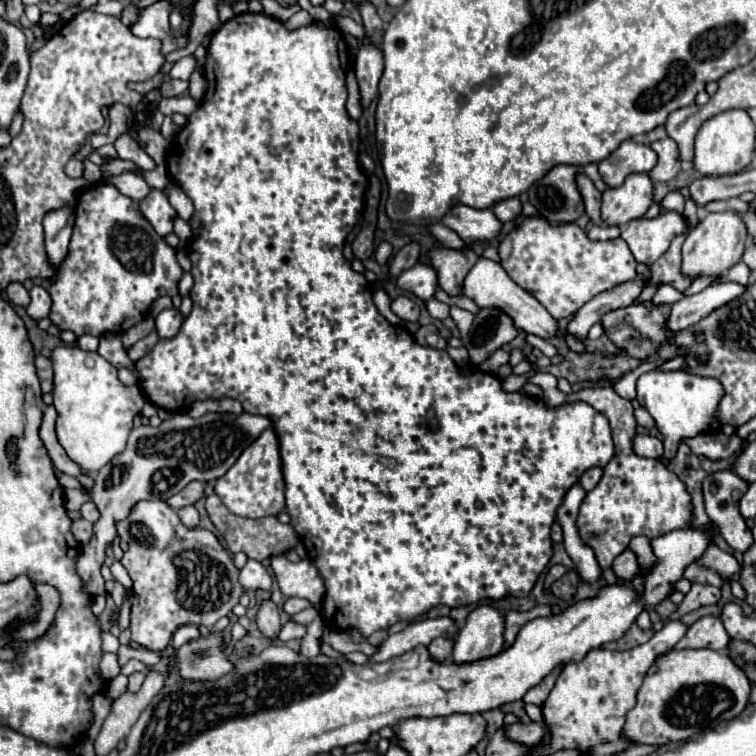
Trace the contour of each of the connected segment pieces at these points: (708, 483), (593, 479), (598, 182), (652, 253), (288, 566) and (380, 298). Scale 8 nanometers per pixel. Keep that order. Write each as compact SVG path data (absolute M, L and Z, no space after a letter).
M716 471L704 479L704 501L710 521L718 527L720 535L734 549L744 553L754 543L750 529L740 515L738 503L744 497L748 483L742 483L732 471Z
M594 467L594 469L590 469L590 471L586 471L586 475L582 475L582 479L580 479L580 485L582 485L582 489L584 491L592 491L596 485L598 485L598 481L602 479L602 469L600 467Z
M590 163L584 167L584 172L587 174L587 176L593 181L596 188L600 192L604 192L607 189L607 185L602 180L599 171L598 171L598 165L595 163Z
M666 211L654 219L632 219L624 225L622 239L638 263L652 265L668 249L670 241L686 231L686 219L676 211Z
M284 555L272 557L272 569L276 573L276 581L280 591L286 597L302 597L308 599L312 605L318 605L324 595L324 583L308 559L298 563L290 563Z
M374 289L374 303L376 303L380 315L382 315L388 323L392 323L392 325L400 325L400 319L398 319L398 317L392 313L392 309L390 309L390 299L388 299L386 291L378 291L378 289Z

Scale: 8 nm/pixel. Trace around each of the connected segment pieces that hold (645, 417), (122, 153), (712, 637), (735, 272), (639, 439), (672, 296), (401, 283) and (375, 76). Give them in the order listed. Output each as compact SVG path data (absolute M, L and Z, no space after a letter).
M636 407L634 415L636 415L638 425L640 425L640 427L644 427L644 429L652 429L652 427L656 425L656 423L654 423L654 419L650 417L650 413L648 413L644 407Z
M124 133L124 135L120 135L118 139L116 139L116 143L114 143L114 147L116 147L116 151L118 151L118 157L120 159L128 159L128 161L132 161L132 163L136 163L140 169L154 169L156 165L154 165L154 161L142 151L142 147L128 135L128 133Z
M708 615L708 617L698 619L694 625L690 625L688 633L684 635L684 639L680 639L674 645L674 649L708 647L708 649L716 649L716 651L726 651L728 643L730 643L730 635L722 627L722 621L718 617Z
M738 261L728 273L724 273L716 283L724 283L724 281L734 281L734 283L742 283L748 285L748 277L750 277L750 269L744 261Z
M636 435L634 437L634 451L642 457L662 457L664 455L664 445L658 437L652 435Z
M662 285L658 291L656 291L656 295L652 297L652 303L674 303L674 301L680 301L684 297L684 293L680 293L680 291L676 291L672 285Z
M414 265L408 271L402 271L402 275L396 279L396 285L412 295L416 295L422 301L428 301L430 297L434 297L436 285L438 285L438 277L436 271L430 265Z
M364 45L361 47L354 67L356 67L358 85L360 85L362 107L366 109L370 105L370 101L376 97L378 81L380 81L382 71L384 71L384 59L382 59L380 45Z

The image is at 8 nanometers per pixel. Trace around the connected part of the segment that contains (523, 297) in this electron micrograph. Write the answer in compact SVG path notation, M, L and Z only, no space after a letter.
M484 257L476 261L476 265L470 269L470 275L466 275L466 297L470 297L478 307L490 307L490 303L494 303L494 307L502 307L502 311L510 311L510 315L514 315L514 323L518 323L518 329L524 333L550 339L556 337L560 331L558 321L542 307L542 303L536 297L532 297L528 291L524 291L520 285L516 285L506 275L504 267L496 261Z

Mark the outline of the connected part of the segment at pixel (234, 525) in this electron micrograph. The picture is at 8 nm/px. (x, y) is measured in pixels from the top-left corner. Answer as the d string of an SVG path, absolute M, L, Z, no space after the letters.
M208 495L206 497L206 511L210 515L210 521L214 523L214 527L220 531L220 535L226 539L226 545L232 553L246 553L248 559L254 559L254 561L264 561L268 557L272 557L274 553L286 553L290 549L296 547L298 543L298 533L294 531L292 525L284 525L280 523L276 517L264 517L254 521L254 519L246 519L246 517L238 517L234 513L230 513L224 503L220 501L218 495Z

